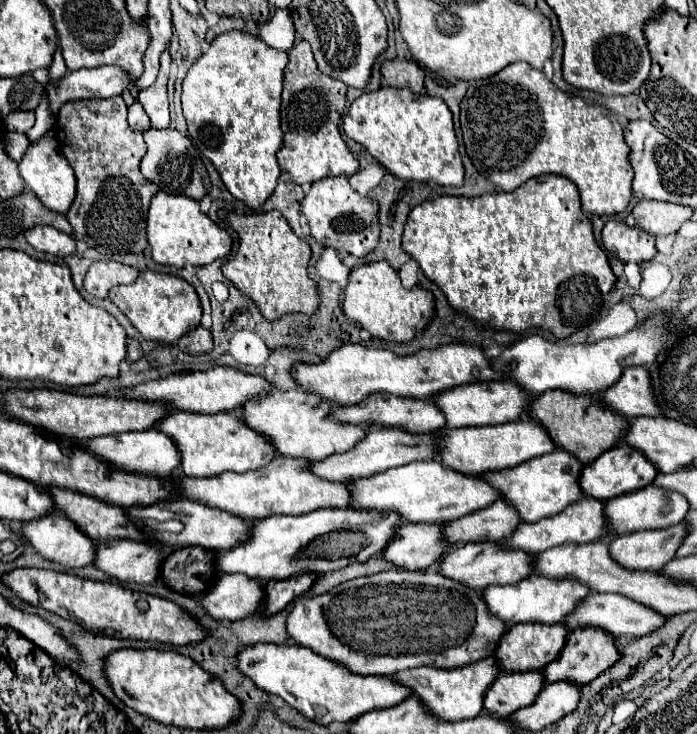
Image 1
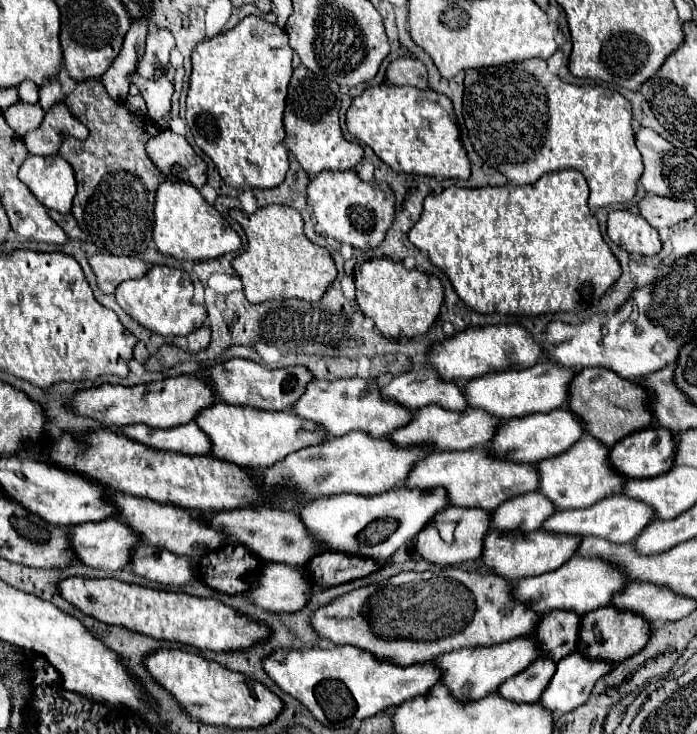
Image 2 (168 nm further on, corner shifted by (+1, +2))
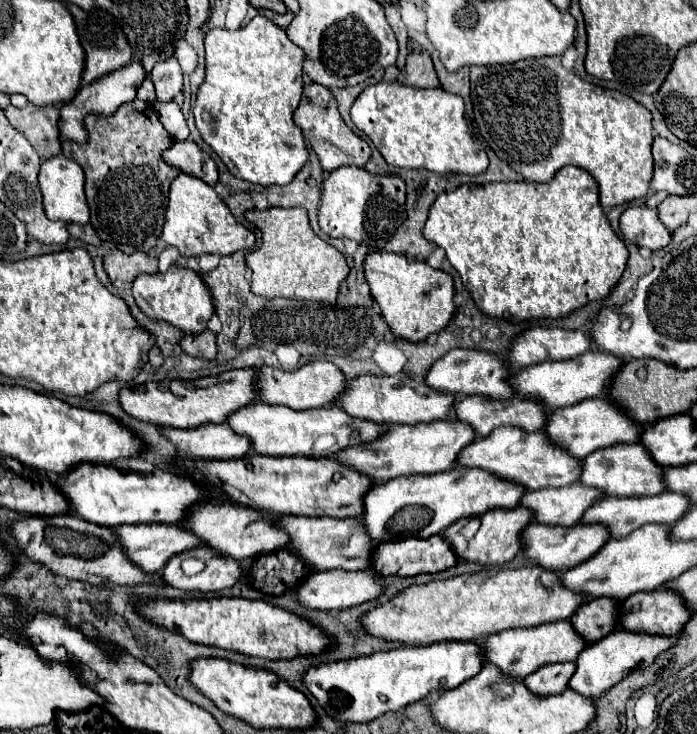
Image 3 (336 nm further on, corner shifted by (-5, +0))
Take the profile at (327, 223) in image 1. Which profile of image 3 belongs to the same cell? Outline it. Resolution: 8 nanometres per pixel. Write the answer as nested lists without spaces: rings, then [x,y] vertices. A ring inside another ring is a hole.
[[[341,166],[323,180],[319,226],[331,238],[351,238],[371,248],[383,248],[405,218],[405,182],[399,176],[373,176],[365,168]]]

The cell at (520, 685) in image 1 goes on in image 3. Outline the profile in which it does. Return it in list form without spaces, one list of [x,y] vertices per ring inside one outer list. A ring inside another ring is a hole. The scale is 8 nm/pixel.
[[[573,662],[547,664],[547,666],[539,668],[537,672],[533,672],[531,676],[527,676],[527,680],[523,680],[523,682],[537,696],[553,696],[553,694],[565,692],[567,682],[573,672],[575,672]]]

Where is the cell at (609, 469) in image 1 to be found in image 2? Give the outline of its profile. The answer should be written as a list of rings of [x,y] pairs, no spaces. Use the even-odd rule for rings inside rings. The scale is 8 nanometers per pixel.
[[[649,426],[645,430],[637,430],[637,432],[625,436],[621,442],[617,442],[611,450],[611,464],[625,478],[653,478],[653,476],[659,476],[659,474],[667,472],[669,468],[673,468],[675,450],[677,450],[677,444],[675,444],[673,432],[669,428]]]

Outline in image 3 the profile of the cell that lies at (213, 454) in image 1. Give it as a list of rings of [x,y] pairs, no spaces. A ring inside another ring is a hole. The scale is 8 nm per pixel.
[[[251,402],[237,412],[229,414],[227,424],[231,430],[239,436],[247,436],[251,442],[251,450],[255,454],[263,456],[307,456],[307,458],[329,458],[341,448],[363,444],[377,440],[387,426],[377,426],[367,420],[355,420],[347,416],[341,408],[337,406],[327,406],[327,408],[313,408],[313,410],[291,410],[287,406],[269,406],[263,402]],[[321,436],[333,436],[335,444],[325,450],[317,450],[315,442]]]

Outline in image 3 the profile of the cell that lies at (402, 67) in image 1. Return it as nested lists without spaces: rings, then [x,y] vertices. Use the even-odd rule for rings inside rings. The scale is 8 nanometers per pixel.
[[[427,52],[409,54],[403,70],[405,70],[403,84],[407,86],[415,86],[415,88],[437,88],[439,86],[431,56]]]

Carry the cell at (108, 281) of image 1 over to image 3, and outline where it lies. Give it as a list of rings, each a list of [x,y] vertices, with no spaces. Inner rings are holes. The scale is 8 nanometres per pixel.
[[[117,252],[117,254],[109,254],[103,258],[103,268],[115,288],[127,290],[131,288],[133,280],[139,274],[155,274],[157,260],[149,258],[143,252],[135,252],[135,254]]]

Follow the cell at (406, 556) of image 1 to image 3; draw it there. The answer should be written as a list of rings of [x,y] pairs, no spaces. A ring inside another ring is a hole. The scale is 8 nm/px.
[[[517,506],[517,508],[511,508],[511,510],[491,508],[485,514],[481,514],[479,520],[481,520],[481,528],[479,528],[479,532],[475,534],[475,538],[471,542],[465,542],[465,538],[459,534],[459,530],[469,522],[469,518],[461,518],[455,524],[451,524],[445,530],[443,536],[451,544],[455,556],[459,560],[475,562],[475,564],[483,564],[483,566],[495,566],[495,564],[505,564],[505,562],[513,560],[519,554],[519,550],[523,548],[521,542],[519,542],[519,532],[531,522],[531,512],[523,506]]]

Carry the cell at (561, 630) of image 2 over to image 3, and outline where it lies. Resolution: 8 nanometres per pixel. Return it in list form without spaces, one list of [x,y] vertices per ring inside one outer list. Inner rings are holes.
[[[603,598],[587,600],[581,608],[577,608],[569,620],[585,644],[593,644],[617,628],[617,604],[619,602],[615,600]]]

